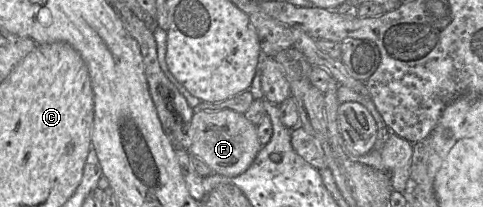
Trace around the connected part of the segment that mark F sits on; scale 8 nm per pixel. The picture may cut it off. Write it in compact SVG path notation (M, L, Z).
M230 109L217 111L195 110L192 118L192 142L188 150L203 160L212 173L235 177L244 173L253 163L262 148L257 127L246 119L245 115Z

